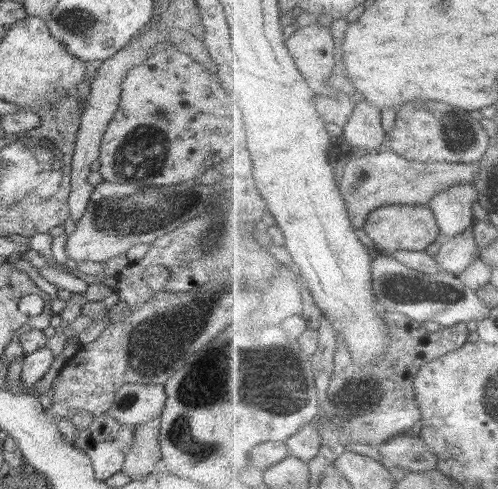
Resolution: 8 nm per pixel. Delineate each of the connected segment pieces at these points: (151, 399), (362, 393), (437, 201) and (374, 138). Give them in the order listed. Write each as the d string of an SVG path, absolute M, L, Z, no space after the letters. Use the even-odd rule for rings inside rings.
M130 382L114 393L108 415L120 424L137 426L159 419L167 394L163 384Z
M384 311L383 316L390 333L390 348L384 361L361 367L357 365L352 350L346 342L339 346L340 350L336 354L336 372L332 386L328 390L330 398L328 404L324 404L330 410L322 410L322 416L338 424L350 424L342 426L346 432L342 434L343 444L348 449L356 443L367 443L378 447L402 433L411 433L412 428L422 421L422 409L415 387L421 368L442 356L462 349L470 338L467 322L430 332L424 328L422 322L410 316L395 311Z
M461 184L441 192L430 203L441 224L443 240L474 228L478 220L474 208L481 202L480 189L476 184Z
M364 99L358 102L357 109L354 111L348 124L344 127L344 137L352 144L355 154L369 152L382 152L380 146L386 142L386 128L382 122L382 110L372 102L364 102Z

